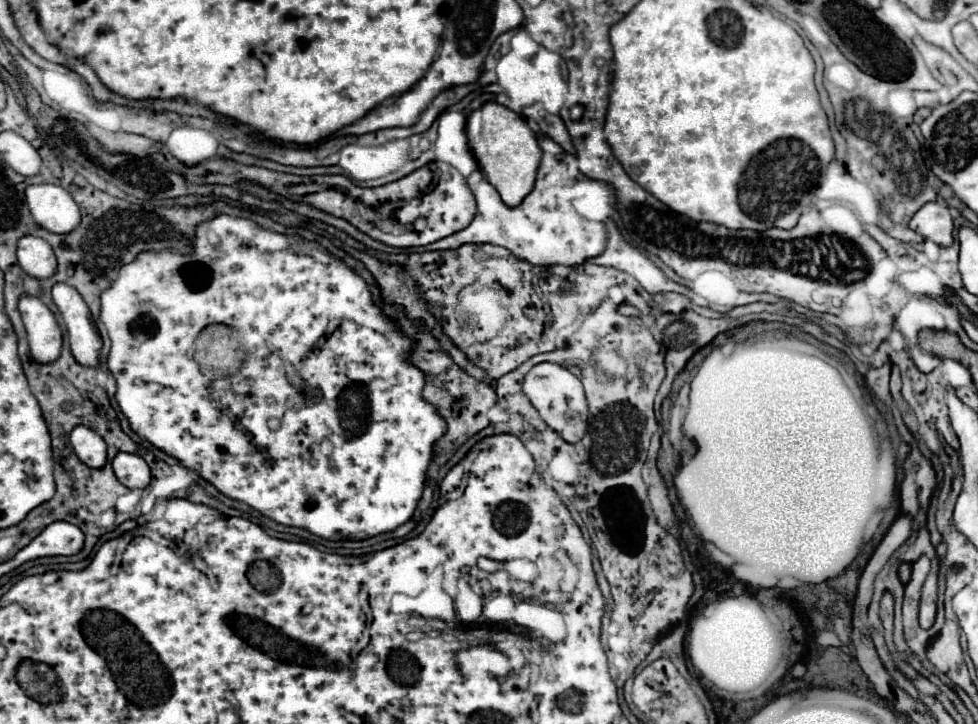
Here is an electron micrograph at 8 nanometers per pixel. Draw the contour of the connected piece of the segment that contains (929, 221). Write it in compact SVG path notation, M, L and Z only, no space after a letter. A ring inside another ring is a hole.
M926 203L922 209L916 211L916 215L910 221L910 229L924 235L926 239L932 239L938 245L952 245L952 215L946 205L940 203Z

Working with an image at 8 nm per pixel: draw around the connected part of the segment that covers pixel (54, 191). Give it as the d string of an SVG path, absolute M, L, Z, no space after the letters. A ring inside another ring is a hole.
M50 183L26 187L26 201L34 221L50 233L70 233L80 223L80 209L74 203L72 195Z

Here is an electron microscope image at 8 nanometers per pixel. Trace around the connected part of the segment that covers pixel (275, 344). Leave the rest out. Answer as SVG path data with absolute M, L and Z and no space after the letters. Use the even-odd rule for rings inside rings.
M222 213L206 223L198 223L196 237L194 237L194 249L188 255L182 255L174 249L138 253L134 261L120 267L118 277L110 283L106 291L102 291L100 303L102 303L100 321L106 325L110 341L112 341L106 363L108 363L110 373L116 379L118 407L128 417L132 431L148 439L160 451L176 457L180 463L184 463L184 467L194 469L202 479L212 483L222 495L244 501L246 505L260 511L264 517L274 519L276 523L290 525L290 527L302 527L330 541L342 541L342 539L360 541L360 539L368 539L380 533L388 533L404 525L414 515L418 501L422 499L426 471L432 461L434 443L446 433L446 421L438 415L438 409L432 403L426 403L426 399L422 397L422 389L426 385L424 373L410 361L414 341L398 329L396 321L388 319L380 311L380 307L374 305L370 285L352 267L348 267L344 261L328 253L320 243L306 241L300 235L274 233L246 217L232 217L232 215ZM210 323L224 323L224 325L234 327L240 335L244 335L244 341L248 345L248 361L244 363L242 371L238 375L214 381L212 393L206 389L210 381L202 375L200 367L196 365L194 349L192 349L196 335ZM286 361L290 361L292 369L296 369L296 375L292 377L298 377L298 379L290 379ZM270 417L276 417L282 421L280 429L276 431L268 429Z

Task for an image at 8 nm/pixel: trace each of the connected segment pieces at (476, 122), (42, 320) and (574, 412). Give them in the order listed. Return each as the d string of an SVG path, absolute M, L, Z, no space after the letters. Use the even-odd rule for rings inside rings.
M496 101L484 103L480 109L476 109L470 115L466 133L468 133L468 143L478 165L482 167L486 179L498 189L502 201L508 207L520 205L522 199L534 187L538 163L542 157L542 151L538 149L540 145L538 145L536 133L528 127L528 123L518 113L514 113L512 109ZM482 113L484 113L484 121L482 121Z
M22 295L18 301L32 357L38 363L52 363L60 357L62 333L54 319L54 313L36 297Z
M538 363L530 369L524 379L524 393L532 405L554 409L558 413L558 433L562 437L578 437L578 441L588 432L588 404L584 397L584 387L578 377L556 363Z

